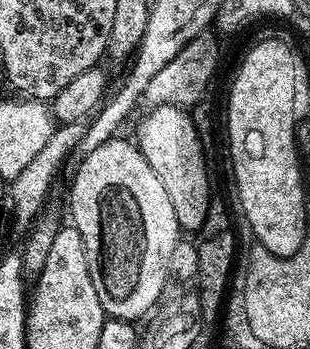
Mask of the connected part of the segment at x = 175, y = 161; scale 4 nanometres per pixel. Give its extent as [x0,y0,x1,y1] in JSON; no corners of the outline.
[137,105,213,230]

